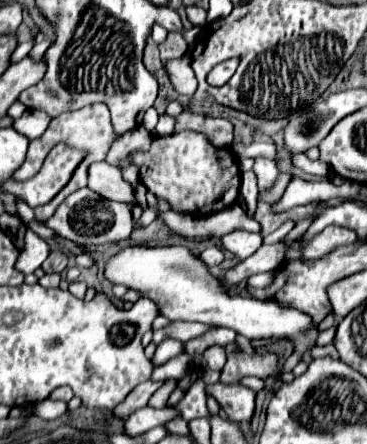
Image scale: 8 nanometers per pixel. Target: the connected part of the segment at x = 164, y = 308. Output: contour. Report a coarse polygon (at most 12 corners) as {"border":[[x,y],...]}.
{"border":[[125,247],[113,283],[171,321],[287,339],[293,371],[319,327],[275,299],[229,297],[185,247]]}

